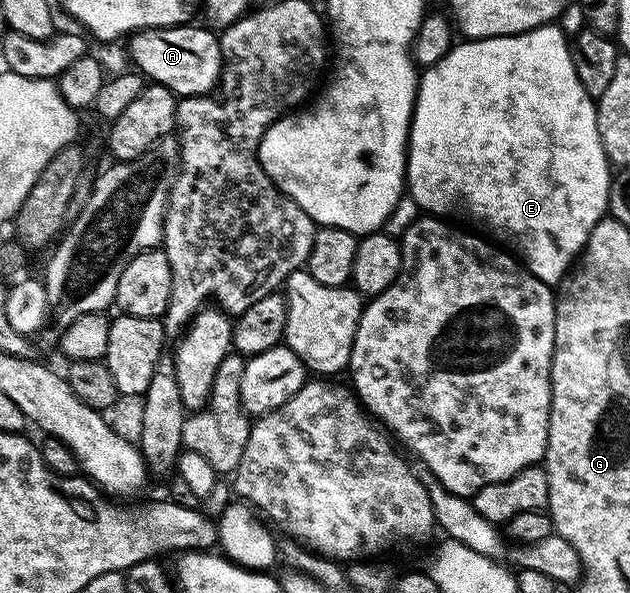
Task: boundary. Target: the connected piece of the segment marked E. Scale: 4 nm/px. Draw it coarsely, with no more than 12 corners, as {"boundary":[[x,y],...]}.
{"boundary":[[558,23],[419,76],[406,191],[558,285],[609,208]]}

